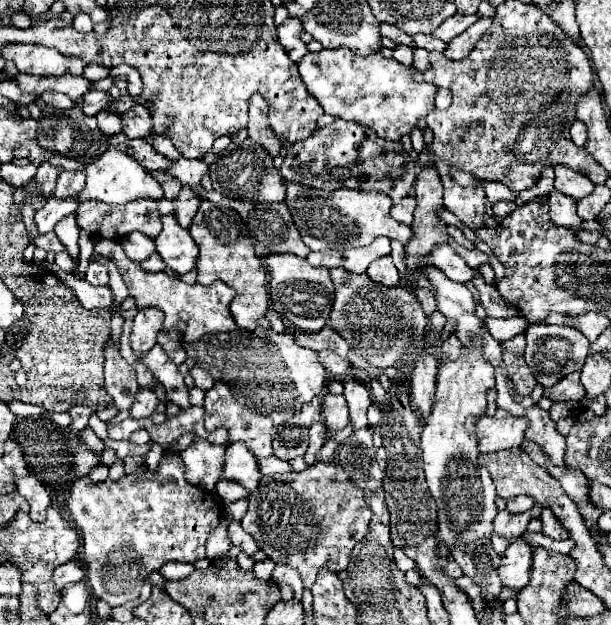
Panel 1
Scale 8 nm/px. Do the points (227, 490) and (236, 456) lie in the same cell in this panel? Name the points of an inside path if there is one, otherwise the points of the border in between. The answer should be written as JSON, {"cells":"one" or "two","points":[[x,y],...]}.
{"cells":"two","points":[[222,478],[229,481],[234,481],[235,483],[238,483],[239,485],[245,487],[245,489],[249,490],[250,492]]}

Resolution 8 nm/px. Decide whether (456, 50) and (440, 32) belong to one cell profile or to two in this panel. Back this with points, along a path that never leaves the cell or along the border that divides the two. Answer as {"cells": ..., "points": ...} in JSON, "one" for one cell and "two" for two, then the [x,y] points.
{"cells":"two","points":[[446,44],[450,43],[463,31],[466,31],[480,18]]}

